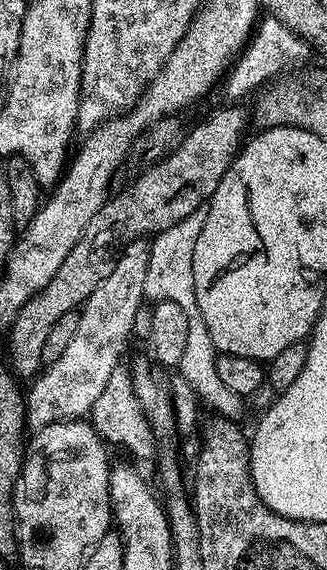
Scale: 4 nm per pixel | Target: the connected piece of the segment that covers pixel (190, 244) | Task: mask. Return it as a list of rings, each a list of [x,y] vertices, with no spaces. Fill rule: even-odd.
[[[208,205],[197,207],[192,214],[188,214],[183,222],[178,222],[164,232],[153,237],[150,244],[148,271],[145,274],[144,290],[145,299],[151,303],[170,301],[180,306],[180,310],[188,317],[187,349],[177,366],[179,377],[191,386],[199,399],[214,410],[217,417],[223,420],[241,421],[241,416],[246,412],[247,401],[241,396],[232,394],[228,386],[224,386],[217,377],[215,358],[218,355],[212,336],[200,317],[199,306],[196,303],[195,282],[192,276],[192,253],[198,237],[202,234],[204,222],[208,220]]]

